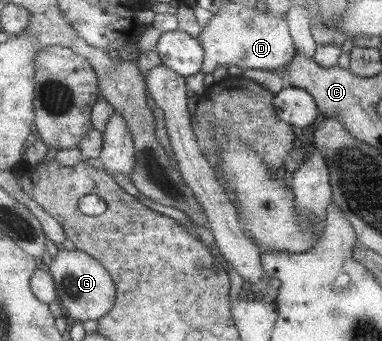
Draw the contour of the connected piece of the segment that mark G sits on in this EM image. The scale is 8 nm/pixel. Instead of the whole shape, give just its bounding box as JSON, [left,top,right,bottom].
[49,250,116,324]

